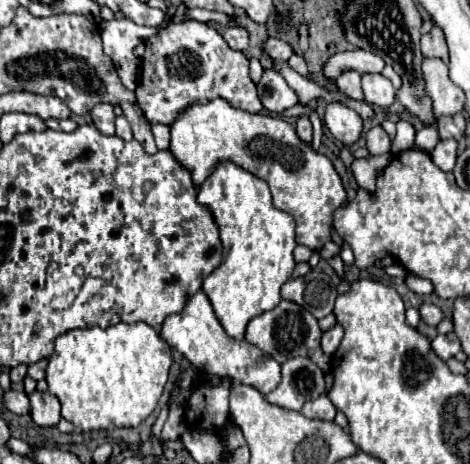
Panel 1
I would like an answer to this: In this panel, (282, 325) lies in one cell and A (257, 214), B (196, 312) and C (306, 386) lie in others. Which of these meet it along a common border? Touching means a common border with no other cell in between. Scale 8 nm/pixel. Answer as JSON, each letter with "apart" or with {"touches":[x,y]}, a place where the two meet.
{"A":{"touches":[259,315]},"B":{"touches":[262,351]},"C":{"touches":[309,359]}}

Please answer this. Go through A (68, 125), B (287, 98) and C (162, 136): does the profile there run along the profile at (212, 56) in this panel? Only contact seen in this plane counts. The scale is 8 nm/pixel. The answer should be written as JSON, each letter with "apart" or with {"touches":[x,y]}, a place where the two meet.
{"A":"apart","B":{"touches":[258,95]},"C":{"touches":[160,123]}}

